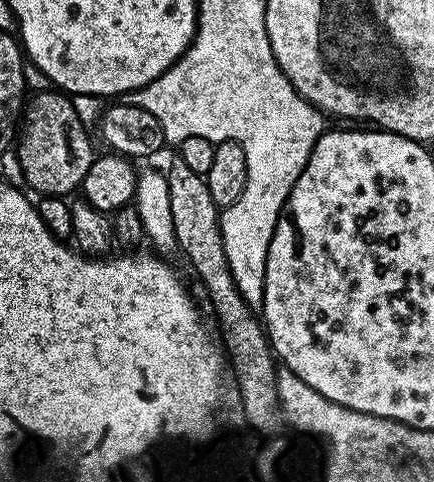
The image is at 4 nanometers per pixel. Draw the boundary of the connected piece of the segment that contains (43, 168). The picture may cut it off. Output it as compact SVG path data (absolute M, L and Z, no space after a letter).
M49 91L53 92L39 92L26 103L16 145L17 156L31 189L41 196L64 197L82 185L95 159L95 151L78 112L68 101L70 99L60 91Z

